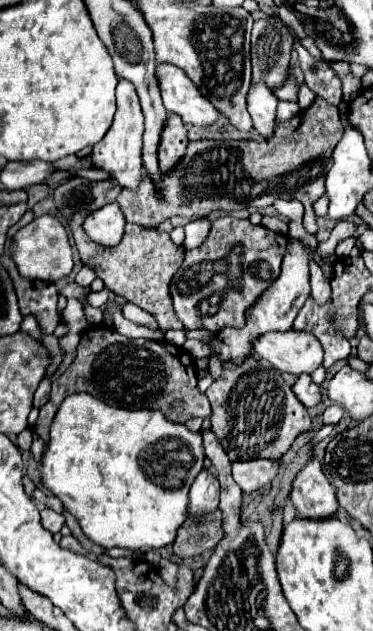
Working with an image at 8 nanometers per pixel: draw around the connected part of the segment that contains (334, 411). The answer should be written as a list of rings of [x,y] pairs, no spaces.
[[[331,404],[325,412],[323,412],[323,420],[325,424],[337,424],[341,418],[343,418],[345,410],[341,410],[337,404]]]

